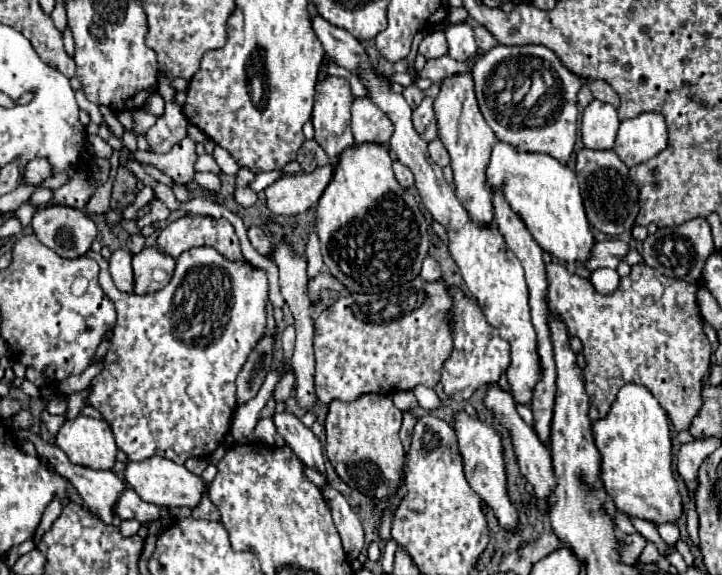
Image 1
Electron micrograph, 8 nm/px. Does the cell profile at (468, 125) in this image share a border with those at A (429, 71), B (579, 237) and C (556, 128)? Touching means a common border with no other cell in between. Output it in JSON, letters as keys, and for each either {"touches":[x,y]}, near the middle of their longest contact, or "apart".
{"A":{"touches":[450,74]},"B":{"touches":[485,169]},"C":{"touches":[479,108]}}

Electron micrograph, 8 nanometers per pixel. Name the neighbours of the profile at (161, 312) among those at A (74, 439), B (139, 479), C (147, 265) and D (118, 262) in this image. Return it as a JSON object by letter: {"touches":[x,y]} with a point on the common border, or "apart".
{"A":{"touches":[112,433]},"B":{"touches":[158,455]},"C":{"touches":[162,288]},"D":{"touches":[113,281]}}

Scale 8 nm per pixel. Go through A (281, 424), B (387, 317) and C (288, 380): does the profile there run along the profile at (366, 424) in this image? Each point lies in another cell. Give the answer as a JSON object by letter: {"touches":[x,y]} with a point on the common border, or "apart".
{"A":{"touches":[324,449]},"B":{"touches":[357,398]},"C":"apart"}

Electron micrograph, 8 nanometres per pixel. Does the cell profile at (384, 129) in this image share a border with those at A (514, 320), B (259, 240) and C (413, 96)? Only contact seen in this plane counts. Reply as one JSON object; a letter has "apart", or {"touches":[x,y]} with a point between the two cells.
{"A":{"touches":[386,115]},"B":"apart","C":"apart"}

